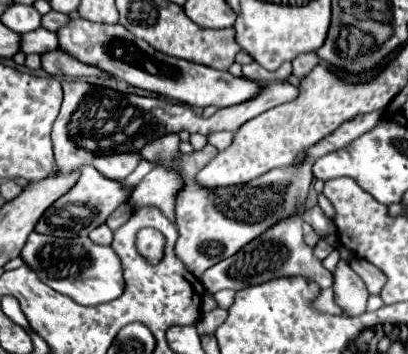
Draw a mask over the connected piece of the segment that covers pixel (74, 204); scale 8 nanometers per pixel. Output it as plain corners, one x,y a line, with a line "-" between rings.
87,165
81,169
81,177
77,179
77,183
43,213
43,217
35,225
35,233
53,235
53,237
85,237
89,235
89,231
105,223
105,219
121,203
127,201
127,195
129,193
121,187
121,183
105,179
103,175
97,173
97,169

